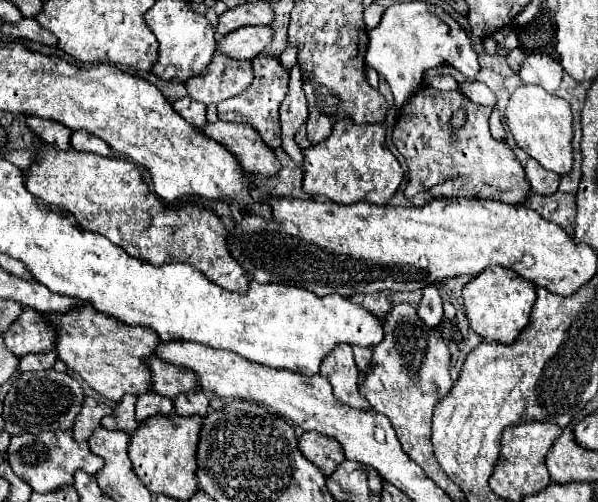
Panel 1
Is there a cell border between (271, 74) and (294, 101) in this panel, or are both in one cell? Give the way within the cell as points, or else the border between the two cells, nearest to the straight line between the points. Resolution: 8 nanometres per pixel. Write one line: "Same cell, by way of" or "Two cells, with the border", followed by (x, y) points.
Two cells, with the border (282, 140), (280, 137), (281, 127), (279, 122), (280, 107), (288, 92), (288, 83), (290, 80), (289, 72)

